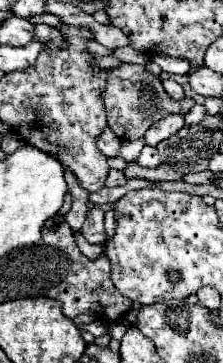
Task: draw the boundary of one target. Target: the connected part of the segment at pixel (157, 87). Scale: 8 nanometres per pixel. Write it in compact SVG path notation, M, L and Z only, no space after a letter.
M120 64L116 68L106 70L106 74L108 78L106 78L106 90L102 90L102 102L108 112L108 126L122 140L136 140L144 136L144 132L160 118L168 114L186 114L194 106L192 98L184 98L180 102L172 100L164 92L162 80L146 74L144 66Z

